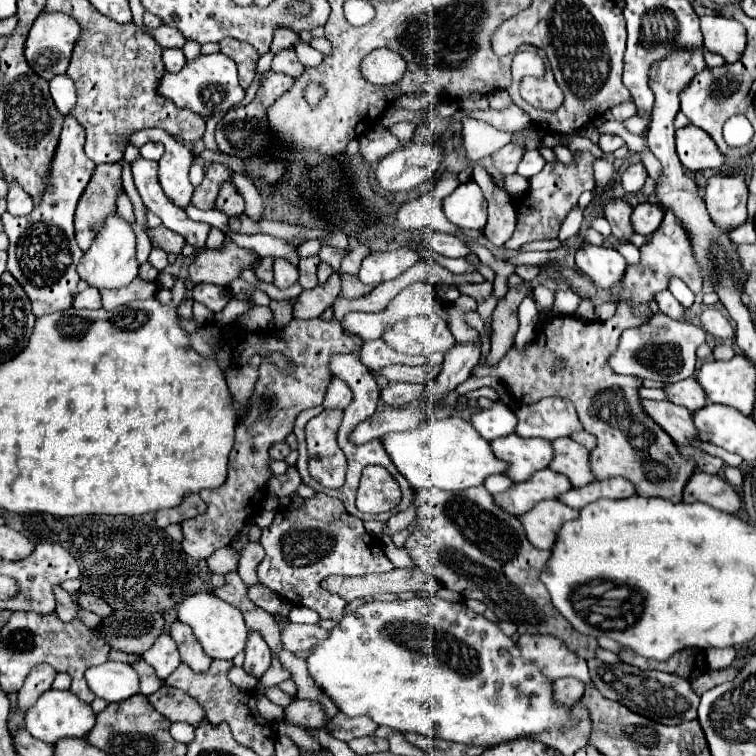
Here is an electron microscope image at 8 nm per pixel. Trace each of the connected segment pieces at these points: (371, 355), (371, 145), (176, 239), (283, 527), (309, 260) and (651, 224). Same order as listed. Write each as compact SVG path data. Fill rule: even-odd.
M381 338L363 342L363 346L359 350L359 358L369 370L379 370L379 368L389 366L389 364L409 364L409 366L413 364L415 366L415 364L425 364L427 362L427 358L421 358L421 356L397 354Z
M373 126L365 136L359 138L361 156L365 160L365 166L371 166L391 150L399 148L397 140L391 140L391 132L383 126Z
M165 226L149 230L149 238L151 238L153 246L163 248L165 252L173 252L173 254L179 254L181 248L185 246L185 240L177 232L173 232L173 230L165 228Z
M317 494L315 498L307 500L303 508L285 510L279 508L273 524L263 528L261 546L265 548L265 558L257 566L257 578L261 584L271 588L273 592L287 598L291 604L301 604L315 610L321 618L339 620L345 612L345 602L339 596L327 594L319 582L331 574L341 576L365 576L373 572L389 572L393 564L385 556L379 540L365 532L363 522L355 520L345 512L345 506L327 494ZM321 500L321 502L319 502ZM311 518L311 520L309 520ZM315 522L315 530L311 526ZM311 540L317 546L317 554L311 554Z
M317 256L301 258L298 265L298 281L299 284L305 288L305 290L310 290L311 288L315 288L315 286L318 285L317 269L320 262L320 258Z
M647 202L639 204L639 206L633 210L633 214L631 214L633 230L635 230L637 234L643 234L643 236L653 234L653 232L659 228L661 220L663 220L663 210L659 210L659 206L647 204Z

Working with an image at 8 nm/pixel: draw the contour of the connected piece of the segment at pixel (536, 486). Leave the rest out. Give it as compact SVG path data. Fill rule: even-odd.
M545 468L545 470L535 472L529 480L517 482L509 490L495 494L493 500L505 512L519 516L519 514L525 514L527 510L531 510L531 506L535 506L535 502L539 502L543 498L557 498L563 490L569 490L569 488L571 488L571 482L563 474L557 474L549 468Z

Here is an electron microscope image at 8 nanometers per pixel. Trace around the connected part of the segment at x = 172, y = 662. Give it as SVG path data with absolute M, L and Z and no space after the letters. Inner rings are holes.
M163 632L163 634L155 640L155 644L153 644L147 652L143 652L143 660L145 660L149 666L155 668L155 674L157 674L161 680L165 680L165 678L181 664L177 646L175 646L175 642L169 638L167 632Z

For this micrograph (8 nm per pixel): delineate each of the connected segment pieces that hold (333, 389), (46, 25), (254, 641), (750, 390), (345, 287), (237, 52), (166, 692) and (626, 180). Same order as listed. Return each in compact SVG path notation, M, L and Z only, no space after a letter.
M333 378L331 384L327 386L327 394L325 394L325 400L323 400L323 408L343 410L351 400L353 400L353 392L349 390L349 386L343 380Z
M41 12L35 18L25 42L25 58L29 66L33 66L33 70L45 80L51 80L57 74L63 74L69 66L69 58L79 34L81 34L81 26L79 22L75 22L75 18L67 18L67 14L59 14L59 12L53 12L53 14Z
M249 632L249 640L245 646L245 664L243 670L253 674L255 678L261 678L263 672L271 666L271 650L263 642L263 638L255 632Z
M733 356L729 362L705 362L695 380L705 390L709 402L719 402L737 408L749 416L755 404L755 366L743 356Z
M341 276L341 298L361 298L369 294L373 288L365 286L359 278L353 276Z
M223 38L223 42L219 42L219 46L225 56L235 60L235 64L239 68L239 84L243 90L247 90L255 78L259 52L251 44L235 40L235 38Z
M161 686L155 694L147 696L151 706L163 714L165 718L169 718L171 722L189 722L193 726L197 726L205 714L203 714L203 708L193 702L193 698L183 692L183 690L177 690L177 688L171 688L171 686Z
M635 162L621 174L621 186L625 192L639 192L645 184L645 178L647 178L647 168L643 166L643 162Z

